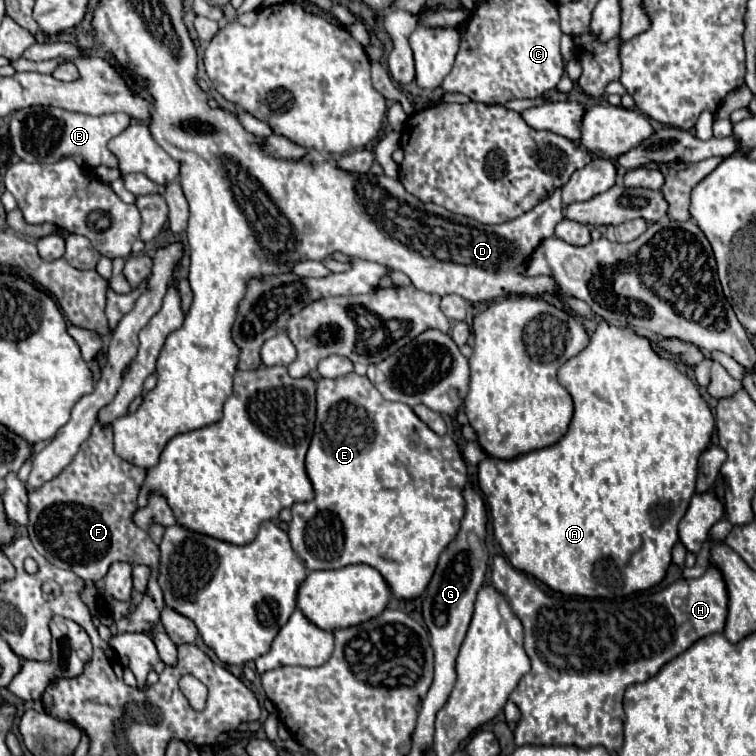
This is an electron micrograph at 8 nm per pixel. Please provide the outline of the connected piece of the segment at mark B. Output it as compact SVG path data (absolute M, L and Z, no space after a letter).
M26 107L20 109L12 115L10 121L10 139L14 153L22 161L30 163L56 163L62 157L74 159L80 167L82 163L88 167L118 167L118 159L108 151L108 141L122 133L130 125L130 117L126 113L110 113L110 115L82 115L82 113L72 113L66 109L56 109L56 107Z

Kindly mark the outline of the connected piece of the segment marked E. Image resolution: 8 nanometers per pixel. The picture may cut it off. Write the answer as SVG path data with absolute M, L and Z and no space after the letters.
M348 373L338 379L320 379L318 381L318 415L316 415L316 429L310 443L310 449L306 453L306 473L314 485L314 499L308 503L294 503L292 505L292 521L288 529L288 537L292 543L292 549L296 555L304 561L308 569L340 569L354 563L366 563L380 571L384 581L390 585L390 591L396 599L416 599L424 593L428 587L434 569L438 565L438 555L456 539L460 521L466 511L464 501L464 489L470 481L468 467L458 451L458 445L450 435L438 437L414 411L412 407L406 407L404 403L394 403L388 399L382 399L382 395L376 391L376 387L368 381L368 377L360 377L358 373Z

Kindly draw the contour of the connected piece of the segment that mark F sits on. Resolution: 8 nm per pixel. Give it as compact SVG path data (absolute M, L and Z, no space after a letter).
M96 423L72 463L50 483L28 493L28 535L32 545L52 565L68 569L84 581L100 581L116 561L158 565L158 545L134 523L136 497L144 479L144 467L136 467L114 453L112 429Z

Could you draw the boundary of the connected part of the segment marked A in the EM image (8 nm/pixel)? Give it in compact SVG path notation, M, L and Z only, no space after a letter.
M602 321L596 327L584 351L580 351L574 359L570 359L568 363L560 367L558 381L574 399L574 417L572 417L568 433L556 445L530 451L528 455L520 455L518 459L500 461L500 459L486 457L484 461L478 463L476 481L490 507L494 537L500 543L504 555L508 557L514 569L530 573L534 579L542 581L552 591L562 593L562 595L608 599L610 593L612 597L626 597L636 591L652 589L666 577L666 571L672 565L672 547L678 541L678 523L688 509L690 497L696 493L694 483L696 483L696 473L698 473L698 455L702 453L702 449L708 447L710 435L714 431L714 417L706 401L700 397L694 381L686 373L682 373L674 361L660 357L652 349L648 339L638 337L630 329L618 329L614 325L608 325L606 321Z

